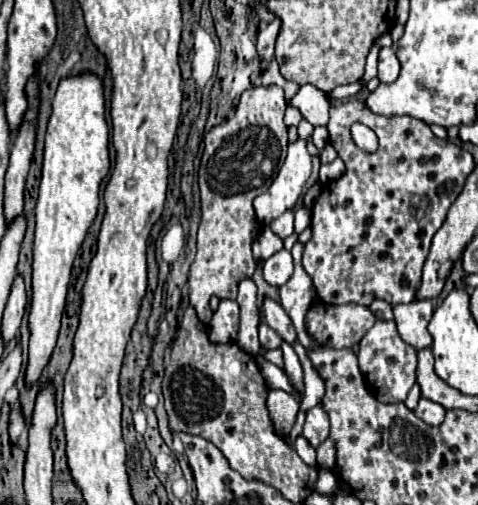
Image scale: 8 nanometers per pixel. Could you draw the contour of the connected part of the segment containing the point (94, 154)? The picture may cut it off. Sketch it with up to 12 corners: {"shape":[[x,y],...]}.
{"shape":[[60,82],[36,202],[28,388],[108,174],[102,82]]}

